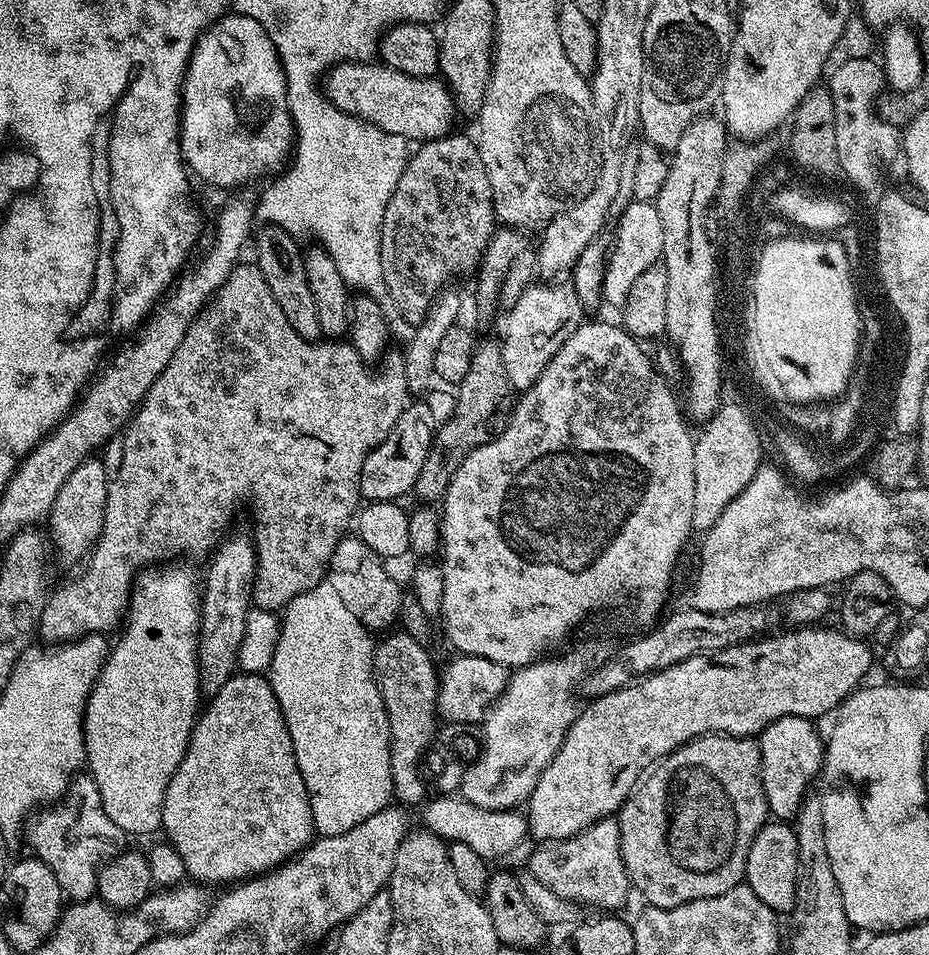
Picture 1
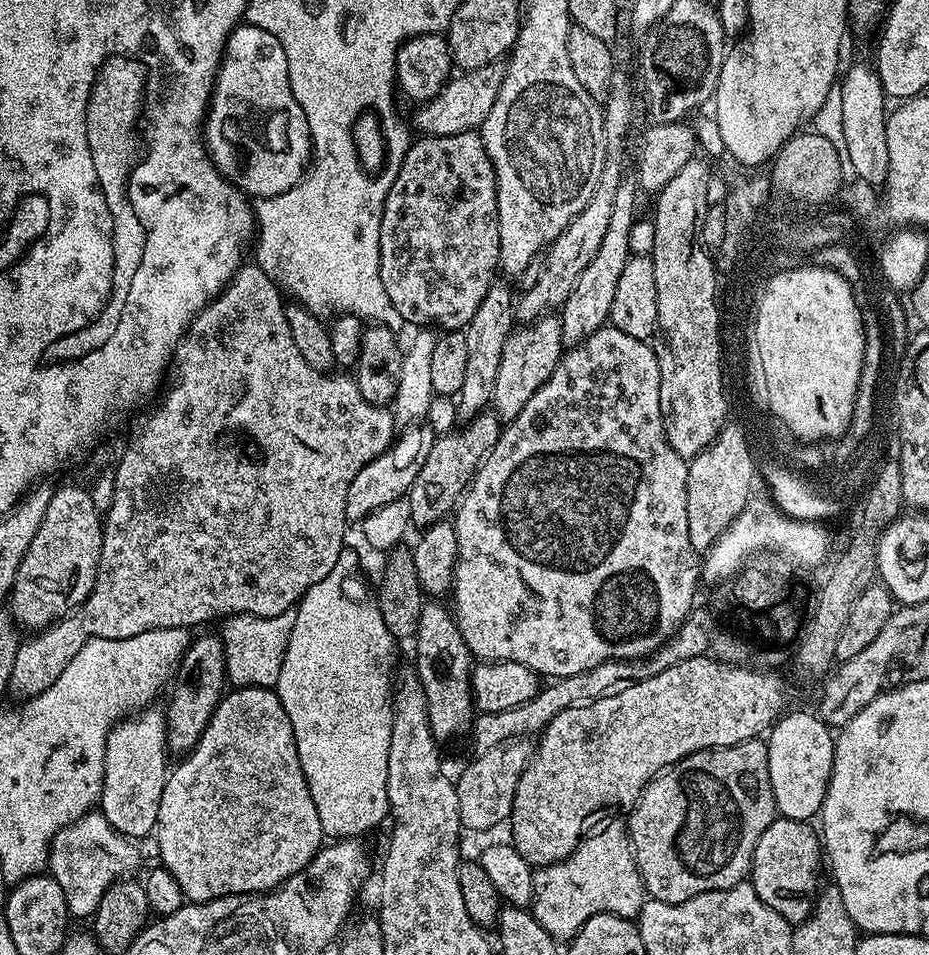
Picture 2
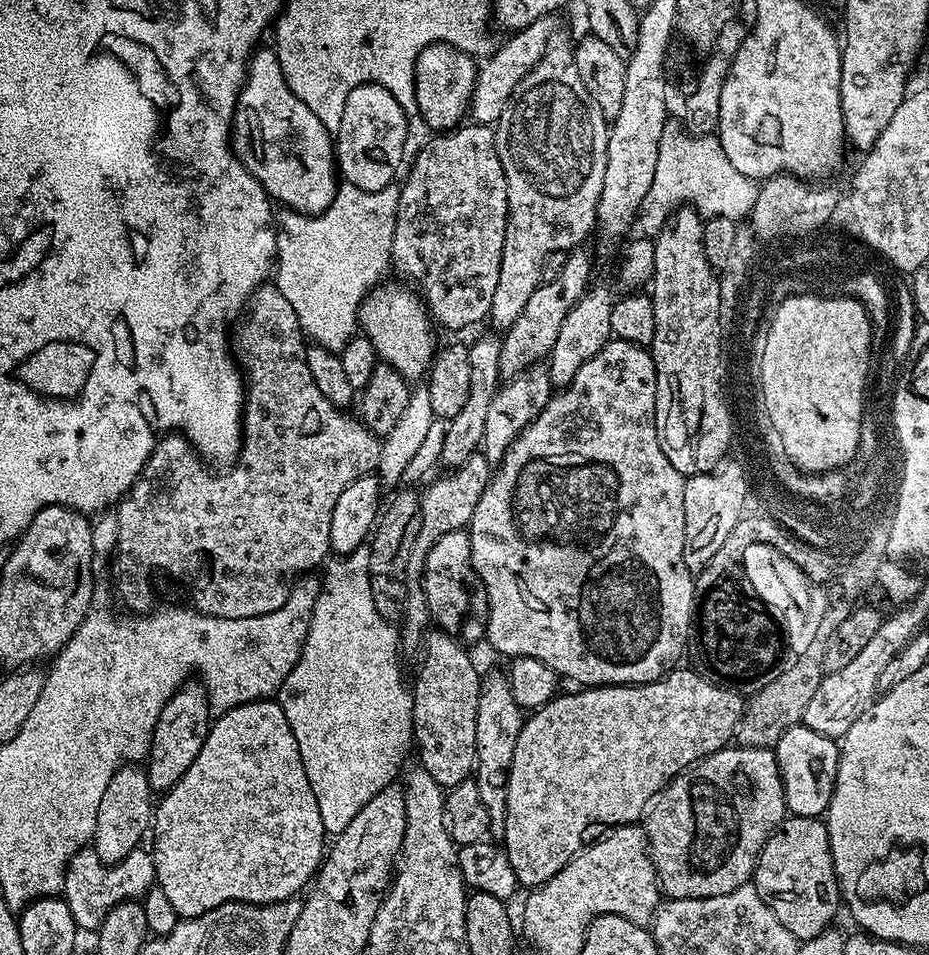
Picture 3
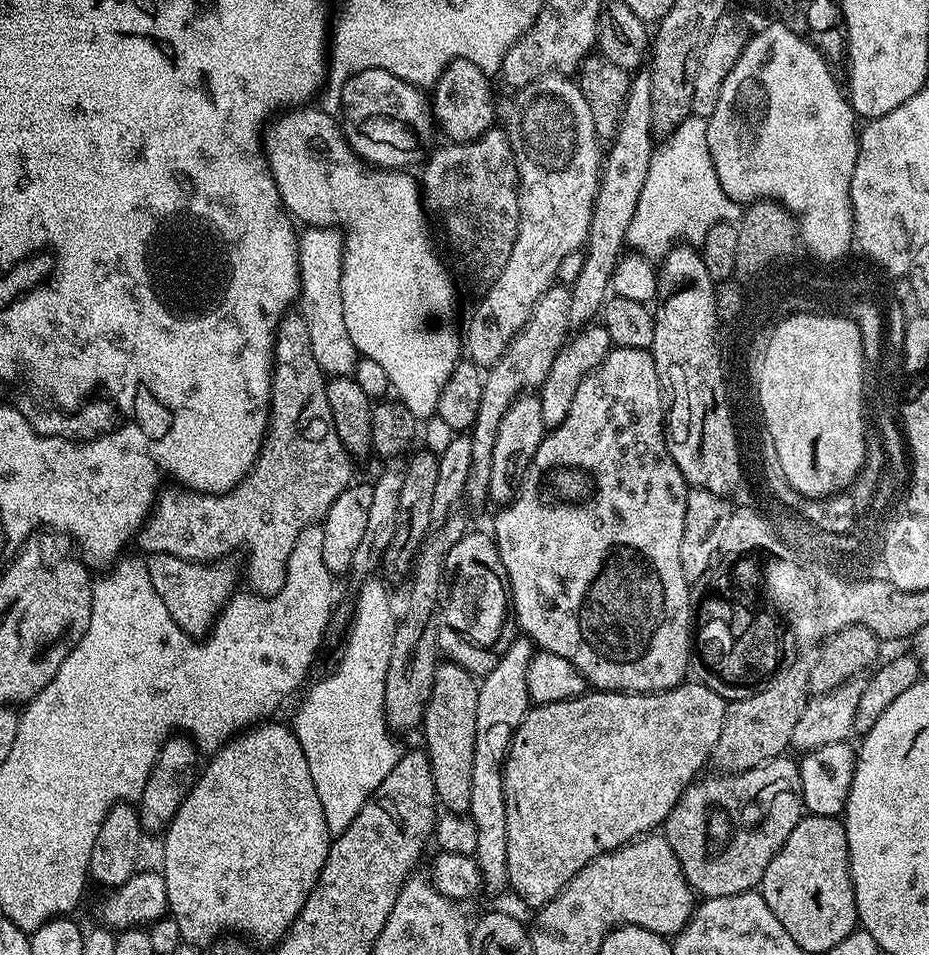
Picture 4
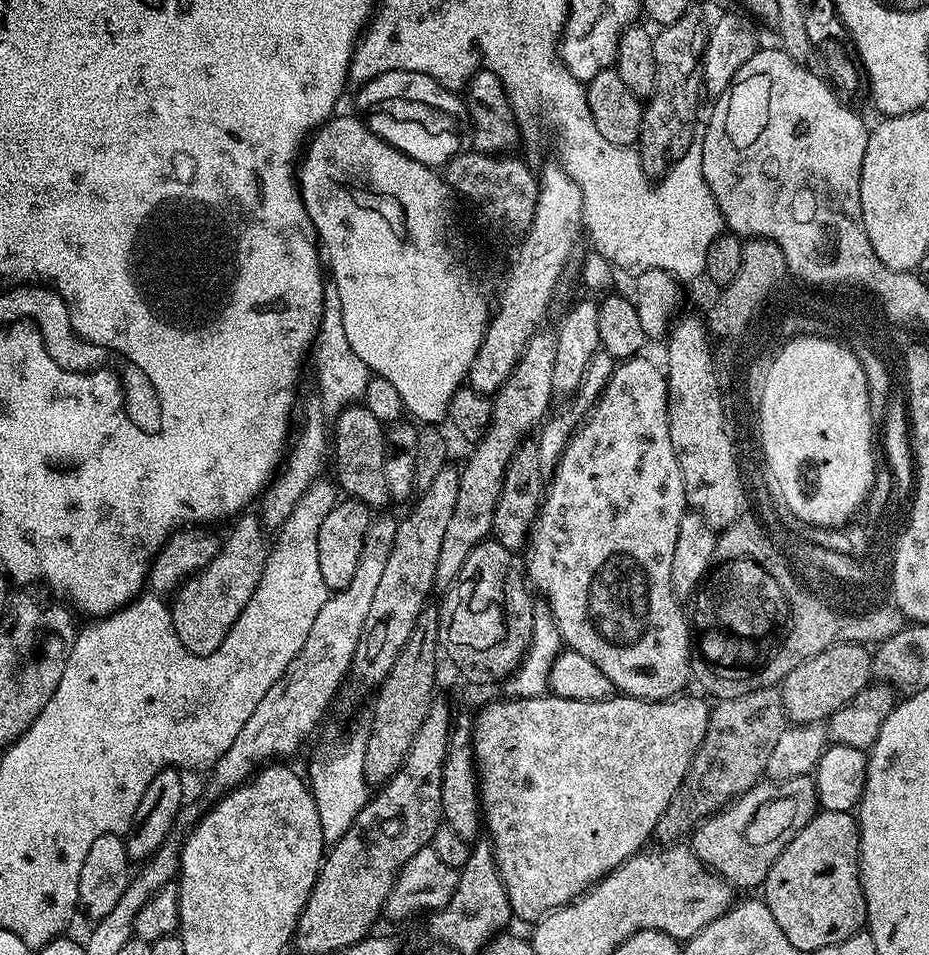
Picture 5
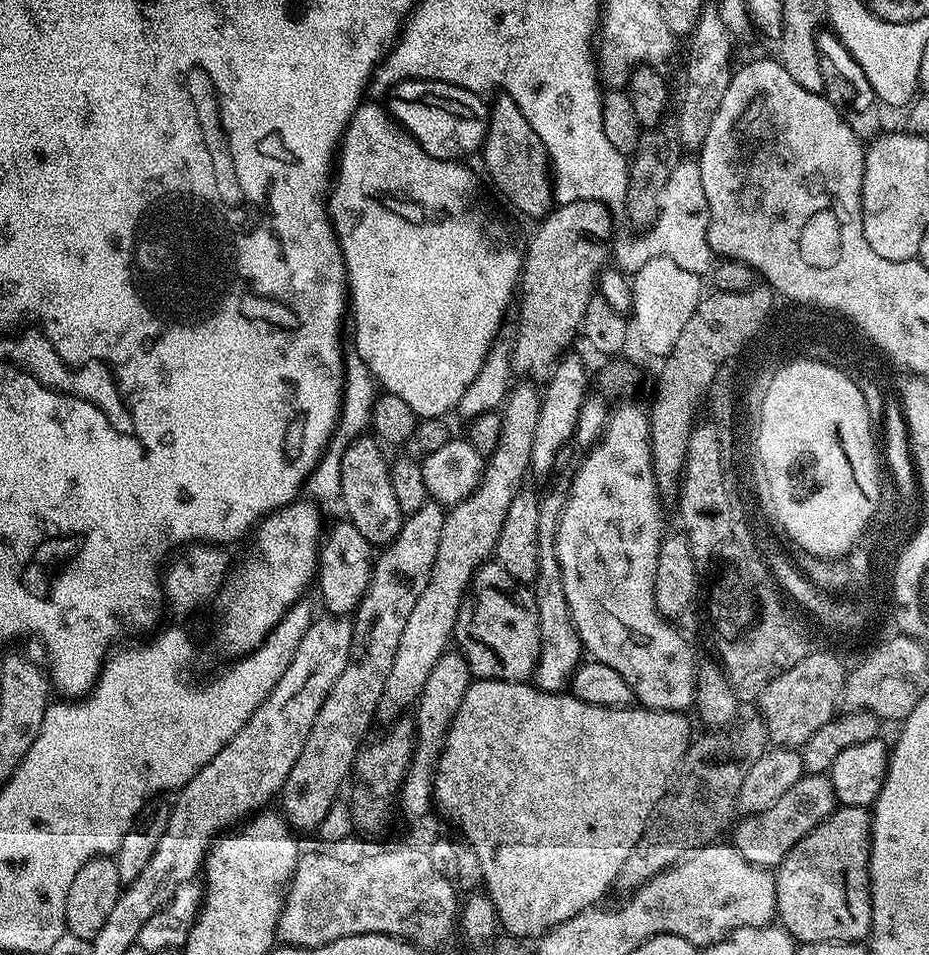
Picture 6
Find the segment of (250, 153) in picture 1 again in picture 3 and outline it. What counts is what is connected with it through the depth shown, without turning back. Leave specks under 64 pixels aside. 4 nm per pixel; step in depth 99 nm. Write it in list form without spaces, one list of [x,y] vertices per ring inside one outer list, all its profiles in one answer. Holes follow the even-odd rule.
[[[257,47],[248,61],[244,87],[240,90],[240,109],[234,120],[235,151],[245,154],[252,148],[250,170],[260,177],[261,184],[273,201],[281,200],[284,206],[294,212],[325,212],[332,204],[338,187],[338,161],[333,133],[318,118],[318,114],[314,114],[314,110],[302,102],[302,98],[293,94],[284,77],[279,55],[271,47],[264,47]]]

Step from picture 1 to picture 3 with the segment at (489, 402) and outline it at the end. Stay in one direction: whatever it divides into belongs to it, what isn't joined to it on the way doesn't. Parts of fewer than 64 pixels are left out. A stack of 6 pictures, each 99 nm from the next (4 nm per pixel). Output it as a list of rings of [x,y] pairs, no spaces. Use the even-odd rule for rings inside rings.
[[[483,454],[471,456],[466,463],[458,469],[449,471],[448,476],[436,480],[428,489],[423,489],[420,497],[420,517],[422,526],[418,534],[418,542],[414,542],[414,550],[410,554],[408,567],[408,601],[404,607],[404,619],[399,629],[400,647],[405,653],[412,652],[421,647],[422,633],[429,627],[432,612],[428,609],[428,598],[424,593],[424,563],[430,550],[438,538],[444,534],[467,529],[472,523],[472,515],[487,490],[490,477],[493,475],[493,465],[489,464]],[[425,627],[425,628],[424,628]],[[424,628],[424,629],[423,629]],[[420,631],[421,636],[420,636]]]

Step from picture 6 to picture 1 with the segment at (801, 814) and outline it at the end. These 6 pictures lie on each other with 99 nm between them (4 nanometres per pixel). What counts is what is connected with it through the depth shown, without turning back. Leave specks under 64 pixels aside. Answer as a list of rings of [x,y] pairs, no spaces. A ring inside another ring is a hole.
[[[698,736],[695,740],[689,740],[680,748],[675,748],[672,753],[663,760],[652,765],[650,771],[637,783],[632,793],[628,795],[624,805],[618,813],[618,830],[620,831],[620,857],[624,863],[624,869],[628,875],[629,885],[640,891],[640,896],[645,905],[654,908],[673,908],[682,906],[686,902],[694,902],[698,898],[714,898],[718,894],[726,894],[735,884],[744,880],[744,867],[746,858],[750,854],[750,846],[758,834],[758,830],[764,824],[769,823],[770,813],[766,794],[762,786],[762,774],[760,773],[760,746],[755,739],[746,736]]]

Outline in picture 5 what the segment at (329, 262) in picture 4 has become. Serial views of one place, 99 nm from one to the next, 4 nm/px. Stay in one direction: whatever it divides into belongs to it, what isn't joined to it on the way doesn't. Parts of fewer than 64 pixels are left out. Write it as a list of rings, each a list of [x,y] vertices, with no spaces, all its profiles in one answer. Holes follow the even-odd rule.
[[[328,290],[324,293],[324,313],[320,319],[320,329],[316,332],[314,356],[315,352],[316,384],[320,387],[318,403],[324,409],[325,417],[335,418],[338,414],[342,414],[344,408],[348,408],[352,404],[359,404],[363,401],[364,395],[366,394],[366,386],[372,381],[374,375],[366,366],[366,362],[362,362],[362,358],[358,358],[358,354],[354,354],[354,350],[350,346],[350,341],[346,339],[346,326],[342,326],[342,302],[338,298],[335,290]]]

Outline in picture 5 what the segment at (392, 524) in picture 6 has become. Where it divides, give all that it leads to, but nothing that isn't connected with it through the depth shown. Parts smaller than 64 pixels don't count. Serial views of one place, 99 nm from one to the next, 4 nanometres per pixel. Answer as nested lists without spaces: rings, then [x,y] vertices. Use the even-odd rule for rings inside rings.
[[[363,403],[352,404],[334,418],[334,464],[339,487],[349,497],[362,501],[373,509],[389,503],[386,486],[386,450],[384,449],[385,425],[380,423]]]

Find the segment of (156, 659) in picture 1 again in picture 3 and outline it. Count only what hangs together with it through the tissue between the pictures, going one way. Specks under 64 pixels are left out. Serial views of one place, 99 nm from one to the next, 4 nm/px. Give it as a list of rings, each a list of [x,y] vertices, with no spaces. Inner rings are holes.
[[[125,766],[114,774],[106,794],[102,794],[102,806],[98,806],[98,822],[94,847],[98,858],[106,865],[118,864],[131,852],[141,847],[140,839],[149,835],[154,824],[154,793],[148,785],[148,773],[136,766]]]

